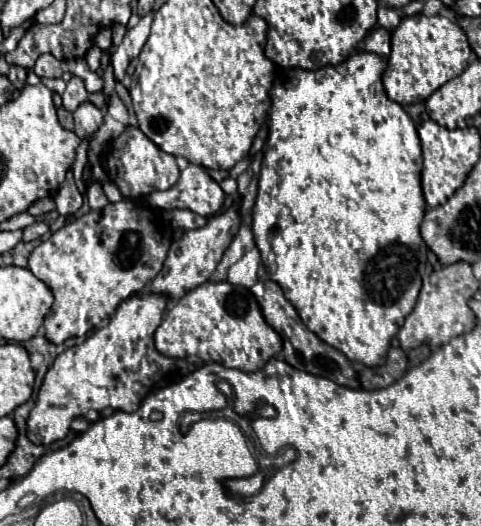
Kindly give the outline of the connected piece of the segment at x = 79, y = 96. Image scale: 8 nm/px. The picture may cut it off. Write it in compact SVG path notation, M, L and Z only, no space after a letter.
M73 77L73 79L67 83L67 89L65 89L65 93L63 93L63 109L73 113L81 103L87 101L87 95L89 95L89 93L87 93L87 89L85 89L83 79Z

